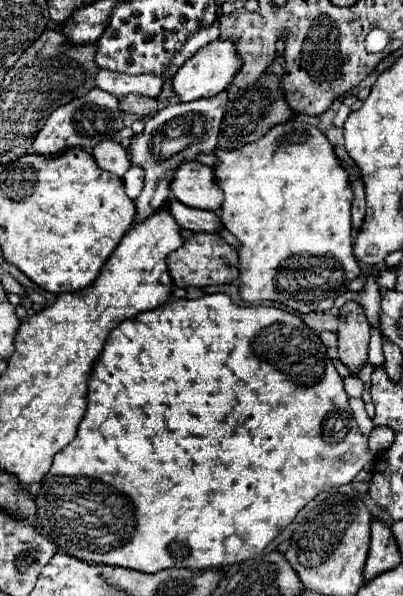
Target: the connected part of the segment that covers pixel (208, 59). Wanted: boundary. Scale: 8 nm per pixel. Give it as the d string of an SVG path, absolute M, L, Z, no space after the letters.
M218 38L218 40L210 42L208 46L200 48L192 58L188 58L184 62L184 66L172 78L172 84L174 84L174 90L180 98L180 102L190 102L190 100L198 100L202 96L214 96L214 94L226 90L232 84L232 78L236 76L236 72L240 68L242 68L242 60L240 60L236 42L230 38L226 38L226 40Z

